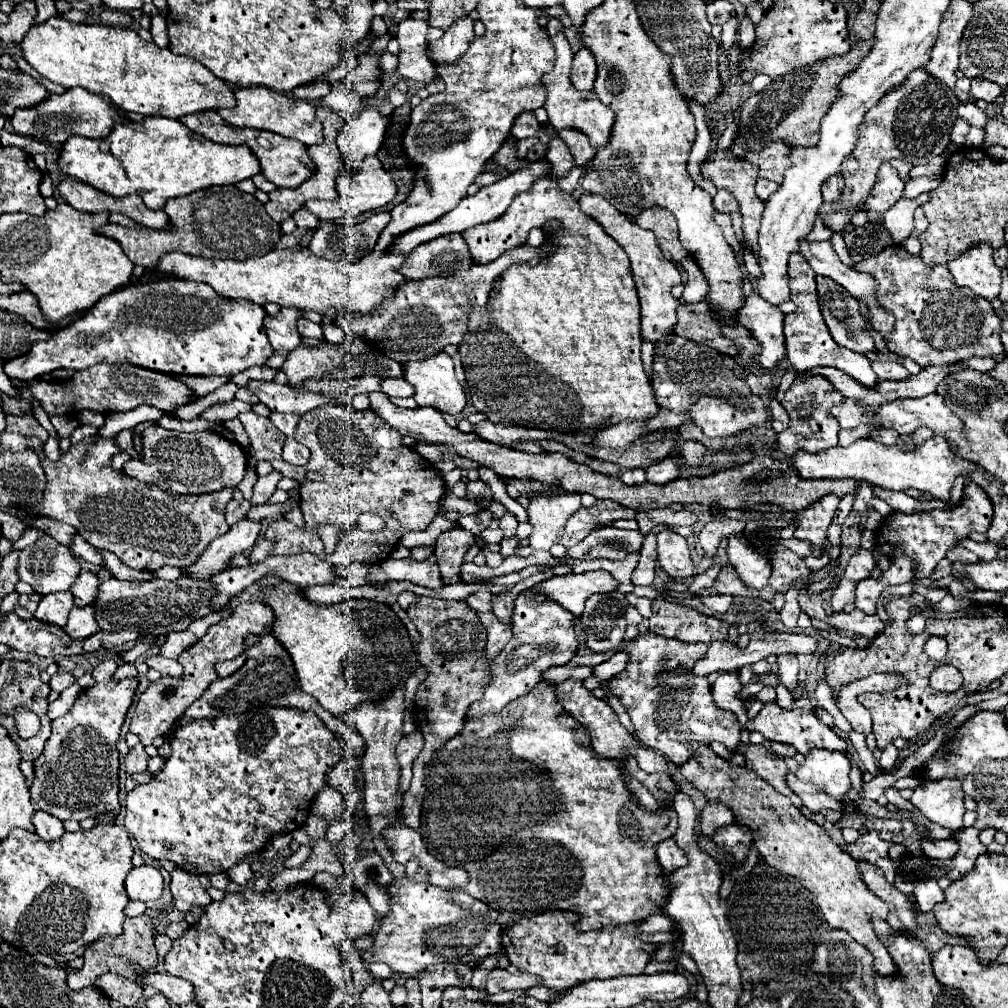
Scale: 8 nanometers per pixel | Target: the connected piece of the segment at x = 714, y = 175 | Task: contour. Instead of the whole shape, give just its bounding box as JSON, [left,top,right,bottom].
[700,148,764,252]

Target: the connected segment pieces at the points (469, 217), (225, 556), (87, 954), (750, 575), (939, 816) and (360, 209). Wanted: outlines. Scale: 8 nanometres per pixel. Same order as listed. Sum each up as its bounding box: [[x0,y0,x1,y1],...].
[[388,160,552,254],[184,518,260,580],[66,914,158,992],[728,534,770,588],[910,778,964,830],[306,156,398,220]]

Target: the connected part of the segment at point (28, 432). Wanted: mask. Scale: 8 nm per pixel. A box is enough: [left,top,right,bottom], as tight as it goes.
[6,412,48,442]

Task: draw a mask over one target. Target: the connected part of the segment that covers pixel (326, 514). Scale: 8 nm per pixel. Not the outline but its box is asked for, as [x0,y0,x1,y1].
[238,406,446,566]

